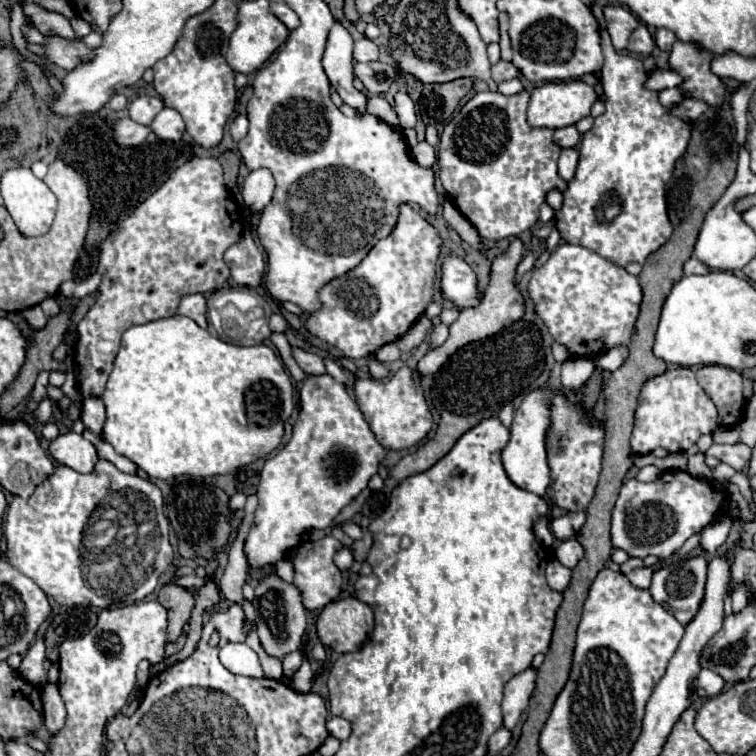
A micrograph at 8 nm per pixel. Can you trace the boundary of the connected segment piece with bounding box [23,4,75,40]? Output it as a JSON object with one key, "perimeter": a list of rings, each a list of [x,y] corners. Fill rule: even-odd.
{"perimeter":[[[25,4],[25,16],[33,22],[33,26],[47,38],[51,36],[61,36],[65,40],[73,40],[75,38],[75,32],[69,24],[69,20],[61,14],[55,14],[55,12],[49,12],[37,4]]]}

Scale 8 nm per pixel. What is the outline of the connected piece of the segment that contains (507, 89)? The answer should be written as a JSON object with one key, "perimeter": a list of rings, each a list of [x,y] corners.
{"perimeter":[[[513,78],[513,80],[507,80],[507,82],[501,82],[499,84],[499,92],[501,94],[517,94],[523,90],[523,84],[519,78]]]}

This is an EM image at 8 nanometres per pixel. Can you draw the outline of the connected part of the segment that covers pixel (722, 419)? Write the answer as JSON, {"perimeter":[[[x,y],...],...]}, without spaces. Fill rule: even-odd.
{"perimeter":[[[723,366],[697,368],[697,382],[705,388],[719,410],[719,424],[733,426],[743,420],[743,378]]]}

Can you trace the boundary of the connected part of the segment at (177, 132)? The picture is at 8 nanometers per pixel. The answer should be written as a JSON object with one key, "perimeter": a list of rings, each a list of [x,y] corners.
{"perimeter":[[[165,106],[157,116],[155,120],[151,122],[151,130],[157,134],[157,138],[161,140],[181,140],[183,132],[185,132],[185,122],[181,118],[181,114],[175,110],[175,108],[169,108]]]}

